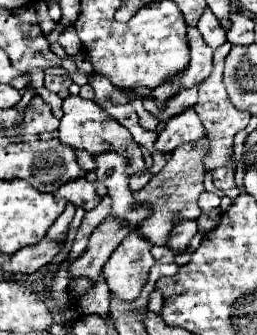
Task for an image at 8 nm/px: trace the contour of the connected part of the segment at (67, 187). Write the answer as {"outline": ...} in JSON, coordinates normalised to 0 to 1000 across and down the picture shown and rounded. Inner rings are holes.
{"outline":[[[296,531],[296,537],[272,537],[272,543],[241,549],[210,573],[210,591],[226,591],[226,603],[233,597],[280,603],[288,615],[319,615],[327,627],[350,627],[389,603],[389,585],[374,579],[366,549],[327,537],[327,531]]]}

